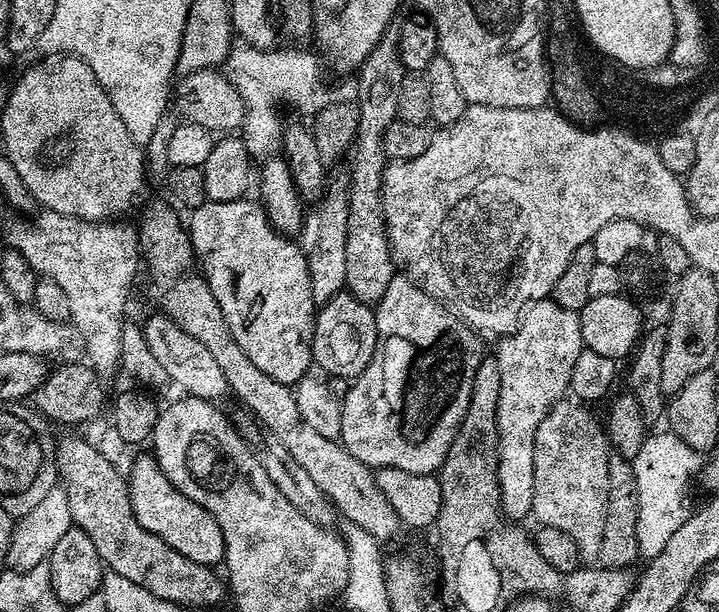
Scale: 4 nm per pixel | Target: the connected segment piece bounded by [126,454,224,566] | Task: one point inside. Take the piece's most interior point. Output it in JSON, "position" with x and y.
{"position":[189,529]}

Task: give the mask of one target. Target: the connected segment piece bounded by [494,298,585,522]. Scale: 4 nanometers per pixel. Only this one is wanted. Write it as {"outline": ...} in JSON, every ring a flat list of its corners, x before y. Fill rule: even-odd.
{"outline":[[551,298,528,305,516,331,503,337,494,349,498,371,502,373,502,394,498,394,496,425,496,477,500,491,500,511,512,522,520,522,532,511,534,502,534,434,538,422,569,391,570,370,580,352,585,351,580,317,558,306]]}

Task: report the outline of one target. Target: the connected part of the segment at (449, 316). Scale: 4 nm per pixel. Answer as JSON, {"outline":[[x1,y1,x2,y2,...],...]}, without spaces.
{"outline":[[403,274,393,275,374,311,377,346,366,370,347,385,348,393,340,400,342,430,339,441,358,462,373,470,393,468,410,470,410,474,435,473,442,466,470,406,474,370,478,370,482,359,481,337]]}

